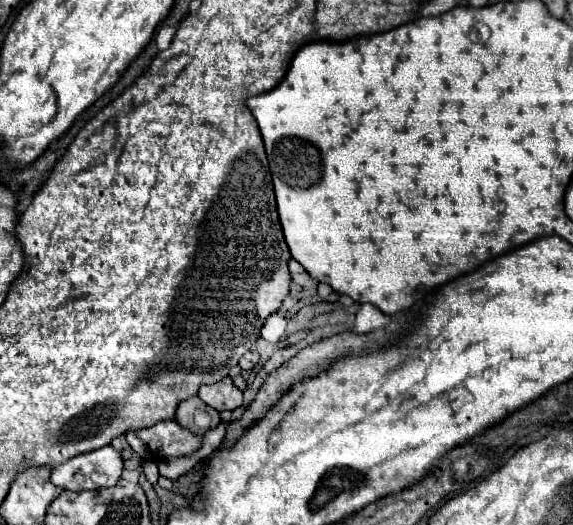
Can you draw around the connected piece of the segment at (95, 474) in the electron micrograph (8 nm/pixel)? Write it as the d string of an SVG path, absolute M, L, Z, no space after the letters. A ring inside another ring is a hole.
M111 444L93 452L79 454L55 466L51 480L65 490L99 490L115 486L123 472L123 458Z

